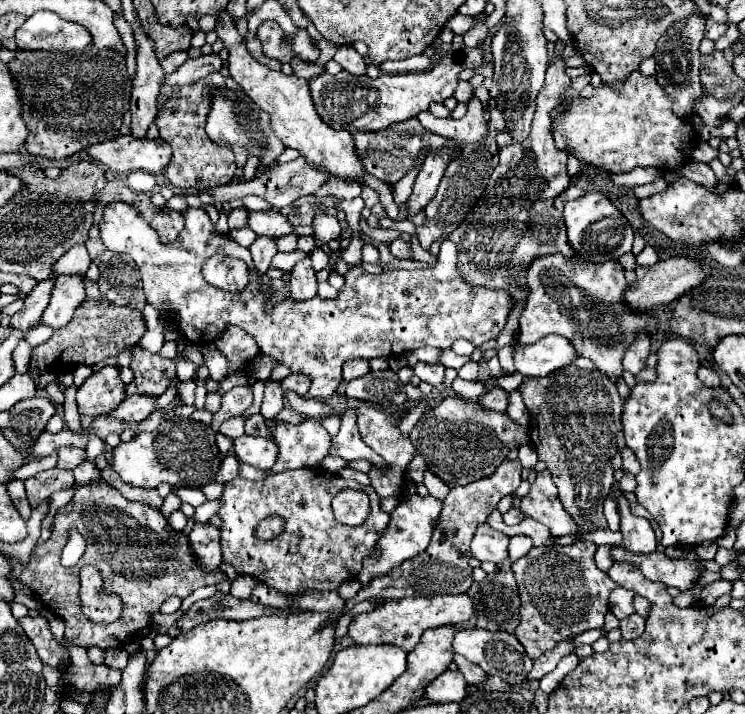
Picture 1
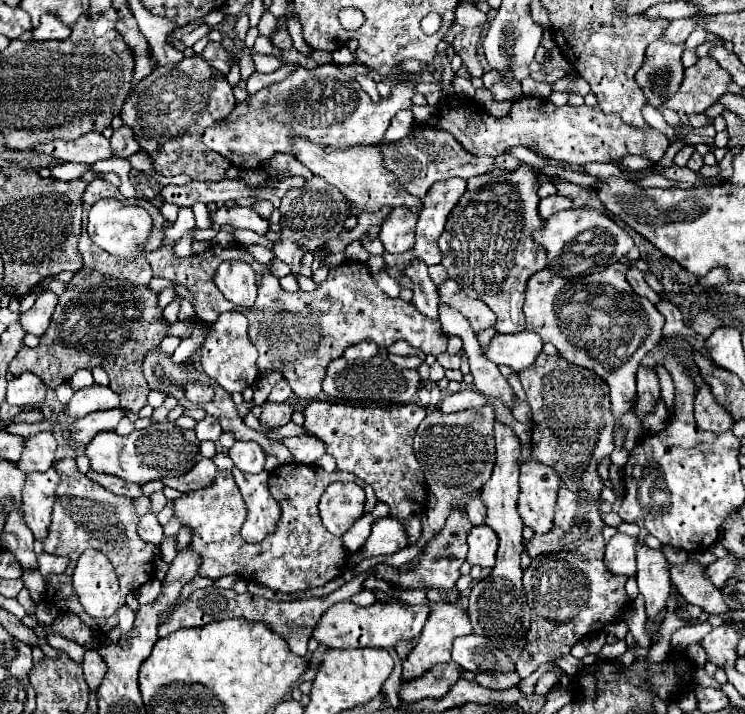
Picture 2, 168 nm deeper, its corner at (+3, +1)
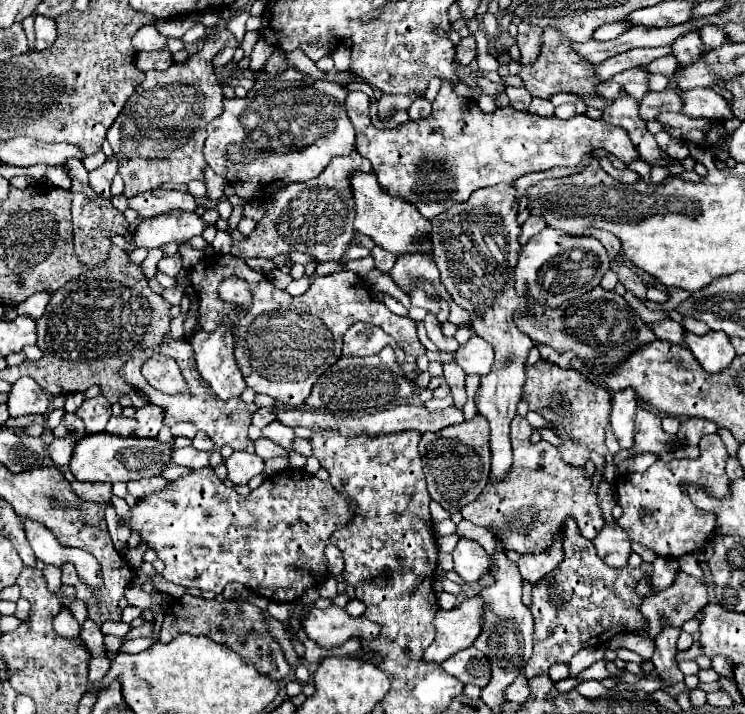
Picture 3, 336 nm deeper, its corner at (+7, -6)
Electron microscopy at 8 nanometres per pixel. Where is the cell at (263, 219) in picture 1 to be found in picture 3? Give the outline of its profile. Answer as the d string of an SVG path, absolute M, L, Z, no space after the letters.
M174 210L156 218L142 220L134 230L132 242L142 248L158 248L168 242L186 242L200 236L208 224L196 212Z

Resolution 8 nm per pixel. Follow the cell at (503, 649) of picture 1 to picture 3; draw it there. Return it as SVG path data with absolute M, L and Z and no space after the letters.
M474 646L464 648L464 650L456 652L454 656L450 656L442 664L442 668L464 684L476 684L476 686L484 688L490 682L490 662Z

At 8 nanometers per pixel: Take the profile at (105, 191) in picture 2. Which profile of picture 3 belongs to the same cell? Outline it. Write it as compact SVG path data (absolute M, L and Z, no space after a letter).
M70 162L66 168L70 168L70 180L72 180L72 188L70 192L74 194L74 202L72 202L72 228L74 228L74 250L78 260L88 266L90 270L98 268L98 258L100 254L104 256L110 248L110 244L106 244L106 236L112 234L124 234L124 236L132 236L132 228L130 224L124 220L124 214L112 206L110 200L106 200L104 196L96 196L92 192L92 186L88 182L88 170L84 168L82 162Z

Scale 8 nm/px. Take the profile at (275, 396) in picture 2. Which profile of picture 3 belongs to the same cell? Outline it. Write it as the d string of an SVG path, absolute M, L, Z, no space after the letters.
M272 404L272 406L264 406L264 408L258 408L258 410L254 412L252 424L254 424L254 426L258 426L258 428L264 428L268 422L272 422L272 420L276 418L276 414L274 414L274 410L276 410L276 408L278 408L276 404Z

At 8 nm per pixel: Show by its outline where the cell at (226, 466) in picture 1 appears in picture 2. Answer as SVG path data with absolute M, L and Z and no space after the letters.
M200 459L188 473L184 473L182 477L162 477L160 481L166 485L166 487L172 487L180 493L188 493L188 491L194 491L194 489L204 489L208 487L214 477L218 473L218 467L212 463L212 459Z

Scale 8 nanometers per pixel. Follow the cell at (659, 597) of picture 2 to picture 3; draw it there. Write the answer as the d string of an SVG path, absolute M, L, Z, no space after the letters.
M662 618L662 632L654 638L654 654L652 654L652 664L658 670L660 678L666 684L678 684L684 682L684 674L680 672L674 656L676 656L676 640L680 636L680 628L672 628L666 618Z

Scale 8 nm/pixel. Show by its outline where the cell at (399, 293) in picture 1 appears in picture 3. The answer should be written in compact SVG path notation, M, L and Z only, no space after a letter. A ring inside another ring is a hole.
M214 254L206 256L190 270L190 282L196 294L200 296L202 328L206 332L214 330L218 324L234 328L236 360L246 384L254 392L268 394L274 400L288 404L290 408L300 408L310 396L316 378L320 378L340 358L342 338L346 330L356 322L366 322L372 326L378 324L386 334L390 334L396 340L396 344L408 356L418 358L426 354L416 334L416 322L390 312L382 302L378 302L370 294L366 282L350 270L340 270L322 278L318 276L302 296L290 296L286 290L278 290L270 282L270 278L254 272L242 258L236 258L232 254ZM230 274L244 278L250 284L254 296L262 292L264 302L252 302L248 310L240 310L236 306L228 306L226 302L218 302L216 286Z

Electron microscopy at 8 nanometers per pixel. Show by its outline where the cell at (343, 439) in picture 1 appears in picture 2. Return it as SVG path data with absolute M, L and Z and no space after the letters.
M310 435L288 437L280 443L291 452L296 463L315 464L316 459L324 455L324 449L320 449L320 441L312 439Z

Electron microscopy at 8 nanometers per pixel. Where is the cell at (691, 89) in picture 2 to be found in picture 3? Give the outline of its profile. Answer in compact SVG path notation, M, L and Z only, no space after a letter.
M680 88L674 90L662 90L662 92L648 92L640 100L640 118L656 120L660 112L680 112L684 106Z

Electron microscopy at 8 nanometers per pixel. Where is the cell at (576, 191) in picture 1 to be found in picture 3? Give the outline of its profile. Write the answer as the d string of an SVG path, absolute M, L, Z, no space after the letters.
M530 216L524 224L522 224L522 234L520 234L520 244L524 246L534 234L538 234L540 230L546 228L546 220L544 216Z

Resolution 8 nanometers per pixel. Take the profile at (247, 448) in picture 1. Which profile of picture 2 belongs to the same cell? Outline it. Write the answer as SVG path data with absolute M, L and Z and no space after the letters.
M236 441L234 447L228 451L234 465L244 473L260 473L264 469L266 455L258 443L252 441Z

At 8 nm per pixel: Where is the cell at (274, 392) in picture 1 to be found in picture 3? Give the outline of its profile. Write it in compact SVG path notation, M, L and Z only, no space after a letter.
M274 420L274 422L266 424L266 426L264 426L264 430L262 430L262 436L266 436L266 438L274 440L276 444L280 444L280 446L284 446L284 448L288 448L288 450L292 450L294 430L292 430L290 426L282 424L280 420Z

